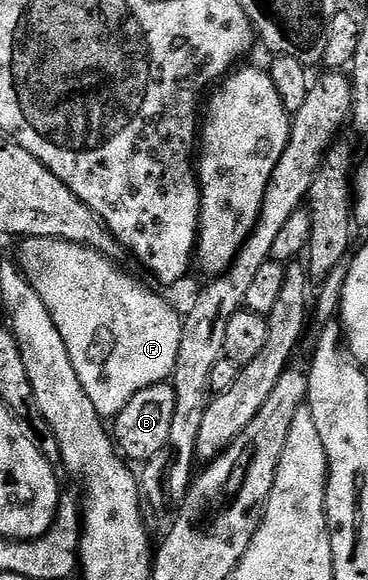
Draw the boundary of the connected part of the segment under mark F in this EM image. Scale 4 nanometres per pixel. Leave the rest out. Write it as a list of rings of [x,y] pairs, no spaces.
[[[24,237],[18,244],[17,265],[29,284],[33,284],[37,296],[45,300],[45,308],[49,308],[49,316],[53,316],[53,324],[57,324],[65,348],[69,348],[69,360],[77,368],[77,380],[81,380],[81,388],[93,400],[93,408],[97,408],[100,418],[114,420],[141,388],[170,379],[181,348],[183,318],[161,295],[134,282],[125,271],[115,267],[118,265],[112,259],[89,246],[61,238],[34,237]]]

